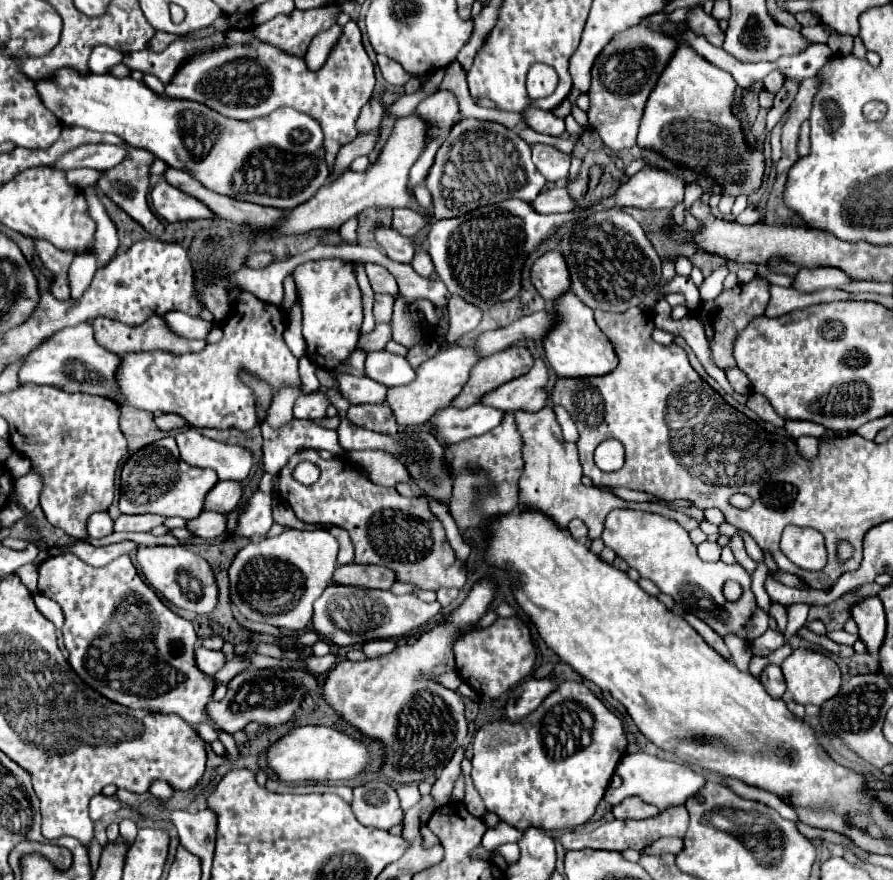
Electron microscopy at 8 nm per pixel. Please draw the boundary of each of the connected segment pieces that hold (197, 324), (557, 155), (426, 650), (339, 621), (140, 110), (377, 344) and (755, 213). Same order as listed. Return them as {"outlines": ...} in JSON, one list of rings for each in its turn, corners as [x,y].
{"outlines":[[[[173,310],[173,312],[163,314],[163,320],[165,320],[165,324],[171,332],[175,332],[181,338],[187,338],[187,340],[205,340],[209,330],[219,324],[219,322],[205,322],[201,318],[189,316],[181,310],[177,310],[177,312]]],[[[533,144],[531,150],[533,150],[533,164],[549,182],[565,180],[569,176],[569,166],[571,166],[569,154],[563,154],[545,144]]],[[[483,578],[449,616],[449,622],[425,632],[415,644],[399,644],[391,654],[365,662],[351,662],[345,658],[327,672],[321,684],[321,698],[351,728],[383,744],[385,764],[381,766],[381,774],[387,780],[397,784],[419,784],[441,772],[455,750],[465,742],[467,722],[459,692],[447,690],[431,680],[417,680],[415,676],[419,672],[441,674],[455,668],[455,638],[461,632],[471,630],[469,622],[479,620],[487,612],[495,598],[495,590],[497,584],[491,578]]],[[[331,582],[319,600],[313,606],[313,618],[311,626],[315,632],[319,632],[321,638],[329,640],[337,646],[351,646],[351,644],[363,644],[369,640],[389,640],[399,638],[405,632],[415,632],[425,628],[437,614],[441,612],[441,604],[431,604],[431,618],[427,620],[427,602],[423,606],[423,600],[405,594],[395,596],[389,590],[369,590],[359,586],[345,586]]],[[[59,70],[55,78],[37,82],[37,90],[43,98],[43,104],[65,126],[81,126],[95,132],[117,134],[127,144],[155,154],[155,158],[163,160],[165,164],[179,170],[189,170],[189,174],[193,178],[199,178],[203,186],[231,198],[291,210],[291,206],[307,202],[307,198],[311,198],[329,178],[321,126],[311,116],[293,108],[279,108],[269,116],[241,122],[235,118],[227,118],[205,104],[165,96],[165,85],[151,74],[144,74],[143,80],[139,82],[133,78],[115,78],[113,74],[81,76],[75,74],[75,70]]],[[[377,324],[371,334],[361,334],[359,348],[367,350],[367,352],[383,350],[389,340],[391,340],[391,324]]],[[[747,206],[747,210],[735,218],[735,222],[737,222],[737,224],[743,224],[743,226],[755,224],[757,220],[759,220],[759,210],[757,210],[755,206]]]]}

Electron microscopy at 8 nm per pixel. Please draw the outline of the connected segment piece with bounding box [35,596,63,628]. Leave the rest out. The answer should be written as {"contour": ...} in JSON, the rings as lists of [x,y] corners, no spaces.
{"contour":[[[35,596],[35,604],[37,604],[37,610],[39,610],[43,616],[47,616],[57,628],[63,626],[63,612],[61,612],[61,608],[59,608],[57,602],[53,602],[53,600],[47,598],[47,596]]]}

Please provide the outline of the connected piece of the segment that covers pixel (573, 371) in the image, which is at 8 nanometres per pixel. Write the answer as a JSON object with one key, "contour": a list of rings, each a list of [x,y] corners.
{"contour":[[[571,290],[563,298],[559,298],[559,302],[551,306],[551,310],[559,310],[559,314],[563,314],[563,322],[559,322],[559,326],[555,326],[551,334],[547,334],[547,338],[543,340],[543,348],[545,348],[547,362],[551,364],[553,372],[559,378],[605,376],[617,368],[619,358],[611,342],[605,338],[601,328],[595,324],[593,310],[587,310],[587,306],[583,306]]]}

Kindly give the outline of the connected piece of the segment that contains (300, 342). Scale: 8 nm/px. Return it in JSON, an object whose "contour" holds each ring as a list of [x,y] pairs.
{"contour":[[[299,298],[295,300],[295,304],[291,306],[291,314],[289,314],[289,326],[285,330],[285,342],[291,348],[291,352],[301,358],[305,354],[305,340],[301,336],[301,304]]]}

